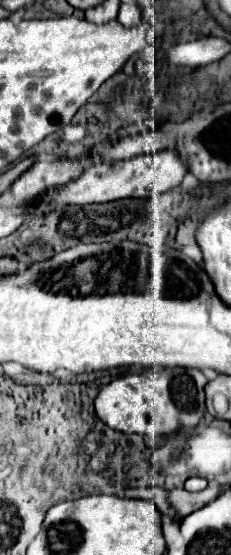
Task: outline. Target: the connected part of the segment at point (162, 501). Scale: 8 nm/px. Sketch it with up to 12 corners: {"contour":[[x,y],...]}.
{"contour":[[131,488],[127,498],[153,500],[163,516],[173,518],[165,488]]}

